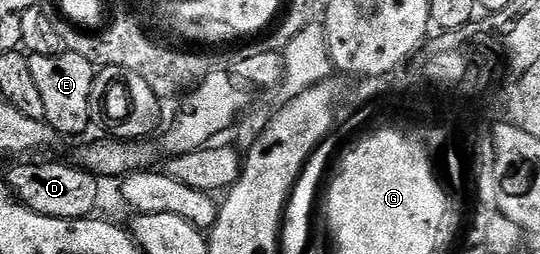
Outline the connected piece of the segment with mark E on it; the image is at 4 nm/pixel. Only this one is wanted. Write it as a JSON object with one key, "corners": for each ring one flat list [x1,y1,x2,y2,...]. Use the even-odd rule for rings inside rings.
{"corners":[[73,51,60,55,28,55,30,74,34,77,42,105,46,109,43,121,53,128,57,136,80,135,93,122,90,93,94,89,97,67,86,57]]}

